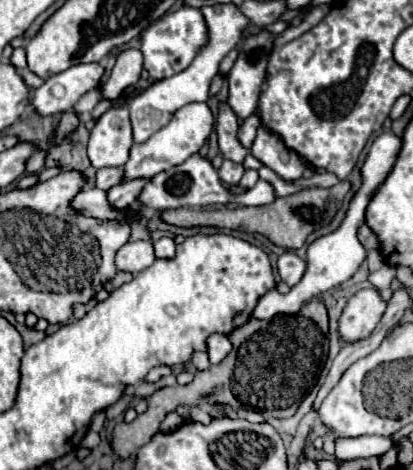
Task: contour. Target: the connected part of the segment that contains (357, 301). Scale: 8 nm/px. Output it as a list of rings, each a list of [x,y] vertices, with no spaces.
[[[375,288],[359,290],[355,296],[349,298],[339,318],[339,336],[345,342],[367,338],[385,314],[385,306],[385,300]]]

